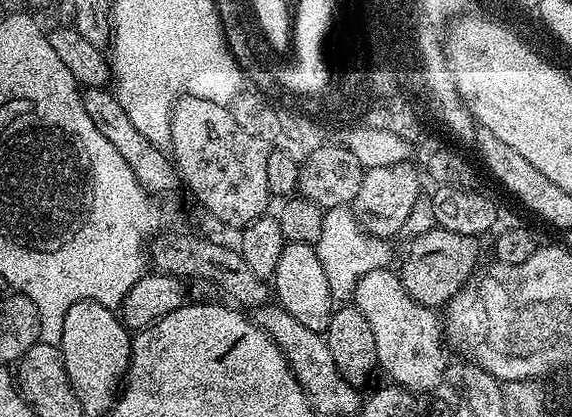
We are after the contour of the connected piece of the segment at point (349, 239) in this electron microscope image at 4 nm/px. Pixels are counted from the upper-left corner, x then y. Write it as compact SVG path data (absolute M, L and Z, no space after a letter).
M350 206L324 210L321 237L313 246L321 261L321 269L325 269L325 281L329 281L329 289L336 300L350 300L355 294L355 282L365 273L392 266L391 247L387 243L390 242L386 238L366 231Z

